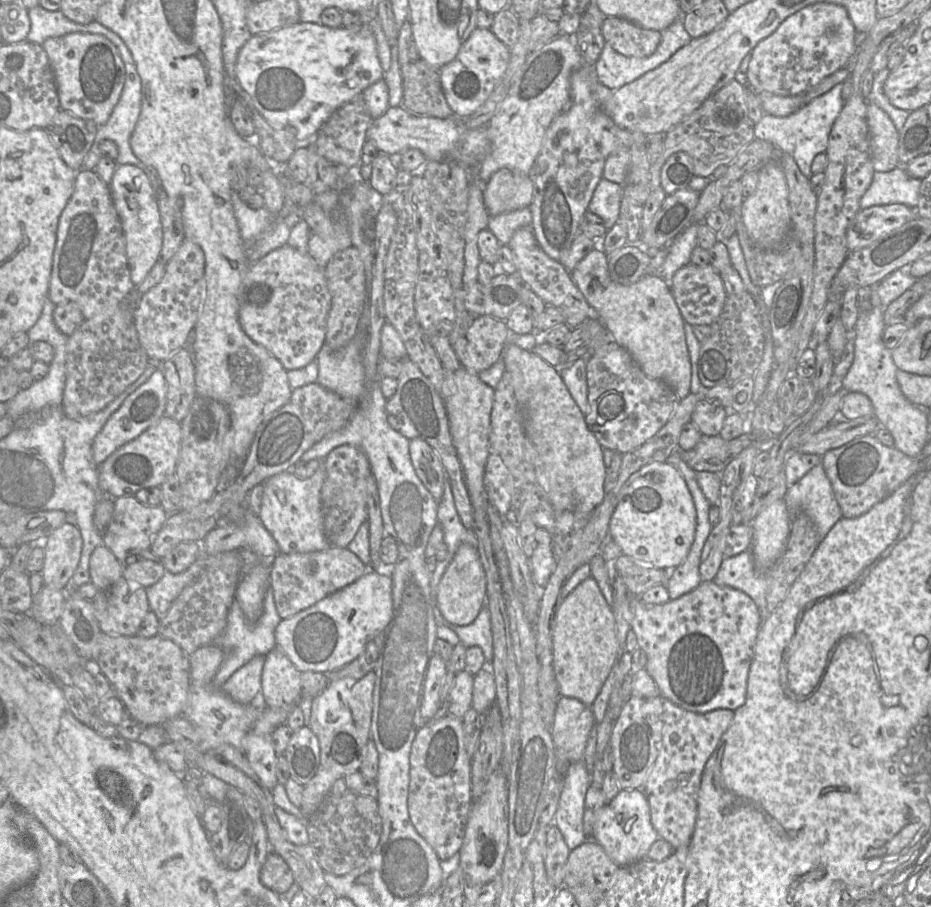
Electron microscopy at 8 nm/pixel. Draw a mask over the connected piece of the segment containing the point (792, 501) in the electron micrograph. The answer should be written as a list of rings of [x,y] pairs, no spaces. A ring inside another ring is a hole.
[[[821,462],[789,486],[783,499],[792,522],[799,513],[810,518],[817,529],[819,543],[842,518],[841,509]]]

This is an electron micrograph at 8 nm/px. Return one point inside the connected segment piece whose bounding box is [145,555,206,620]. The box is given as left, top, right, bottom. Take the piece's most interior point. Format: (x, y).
(161, 595)

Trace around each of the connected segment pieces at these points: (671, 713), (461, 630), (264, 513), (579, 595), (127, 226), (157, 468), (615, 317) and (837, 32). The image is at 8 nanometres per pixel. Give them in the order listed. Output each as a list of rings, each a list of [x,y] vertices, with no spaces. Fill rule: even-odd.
[[[662,697],[662,704],[663,737],[661,749],[648,773],[642,791],[647,797],[651,823],[656,829],[659,838],[665,839],[676,849],[682,846],[690,846],[699,816],[699,797],[703,774],[708,760],[733,721],[734,711],[717,709],[707,713],[696,713],[685,710],[664,697]]]
[[[486,604],[481,608],[476,619],[469,625],[458,626],[449,623],[449,628],[453,630],[467,648],[478,646],[482,649],[485,663],[482,670],[494,674],[493,666],[493,634],[491,629],[491,613]]]
[[[321,465],[307,479],[300,479],[290,470],[268,478],[264,484],[259,518],[276,541],[281,553],[321,551],[330,545],[324,534],[321,511],[321,488],[326,471]]]
[[[589,577],[563,600],[553,621],[553,669],[561,696],[592,706],[616,663],[615,618],[596,580]]]
[[[130,164],[117,166],[110,183],[110,190],[125,236],[131,281],[137,287],[160,260],[161,255],[163,231],[156,191],[145,171]]]
[[[162,416],[134,440],[117,449],[99,467],[99,486],[105,497],[134,496],[139,490],[160,485],[176,472],[181,445],[181,424]]]
[[[593,248],[571,272],[572,279],[593,309],[602,325],[612,334],[614,341],[624,348],[642,369],[644,374],[666,383],[682,400],[690,394],[691,364],[686,344],[684,319],[672,295],[670,287],[659,275],[644,275],[633,284],[621,285],[611,279],[607,254]]]
[[[827,2],[806,6],[788,16],[771,35],[753,48],[746,85],[757,94],[800,95],[843,68],[856,54],[855,33],[856,29],[843,6]]]

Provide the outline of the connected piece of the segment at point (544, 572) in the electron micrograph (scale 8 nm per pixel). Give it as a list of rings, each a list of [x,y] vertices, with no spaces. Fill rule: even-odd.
[[[538,528],[535,533],[535,540],[537,548],[529,557],[529,563],[534,582],[541,587],[545,587],[558,562],[552,552],[551,536],[548,531]]]

